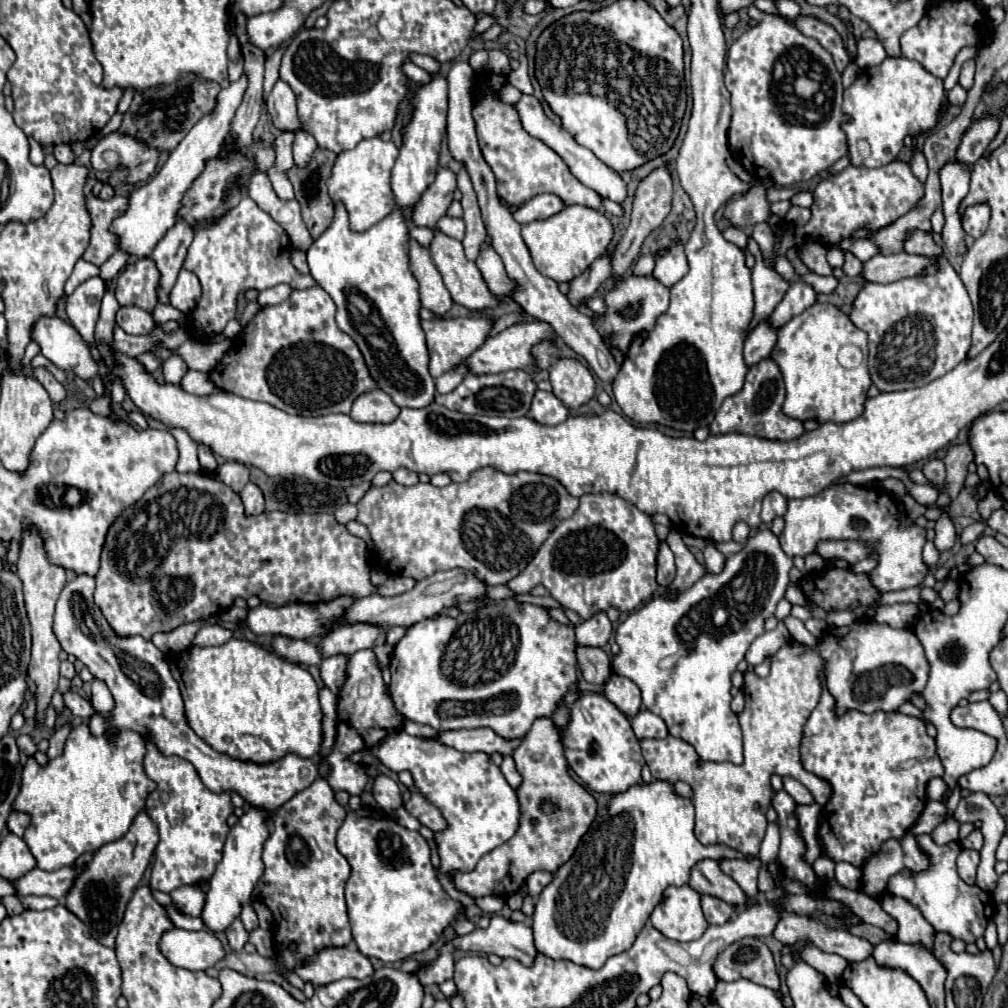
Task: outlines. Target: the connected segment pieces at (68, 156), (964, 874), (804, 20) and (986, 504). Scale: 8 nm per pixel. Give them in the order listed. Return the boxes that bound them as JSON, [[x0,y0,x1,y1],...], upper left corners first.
[[53,145,73,163],[957,849,979,885],[795,15,849,71],[979,491,1003,521]]

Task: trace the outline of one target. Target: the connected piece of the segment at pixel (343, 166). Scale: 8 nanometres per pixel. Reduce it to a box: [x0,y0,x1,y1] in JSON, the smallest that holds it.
[327,137,399,231]

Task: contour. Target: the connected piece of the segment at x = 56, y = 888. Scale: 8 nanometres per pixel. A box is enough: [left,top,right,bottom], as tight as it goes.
[9,867,77,899]

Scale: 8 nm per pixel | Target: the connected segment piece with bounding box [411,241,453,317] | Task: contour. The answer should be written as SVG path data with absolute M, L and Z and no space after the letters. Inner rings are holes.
M411 241L411 271L421 285L421 305L437 317L443 317L453 305L451 295L445 289L437 267L431 263L429 251L419 247L415 241Z

